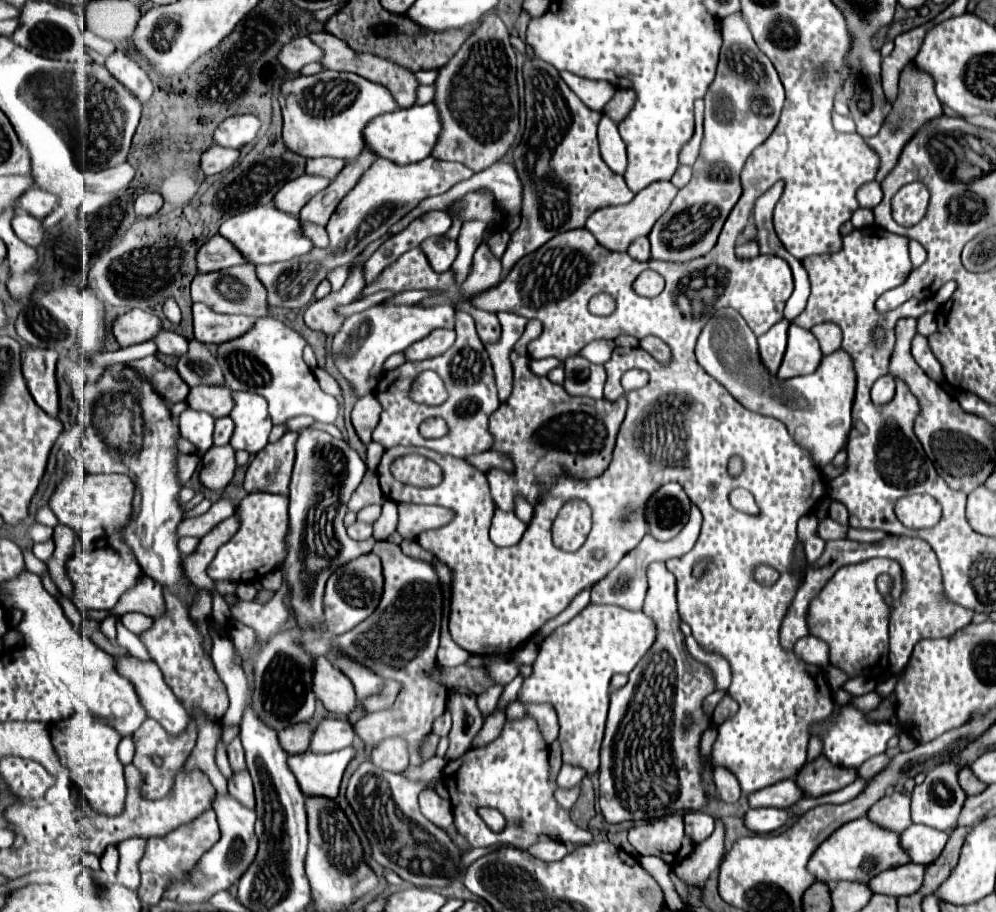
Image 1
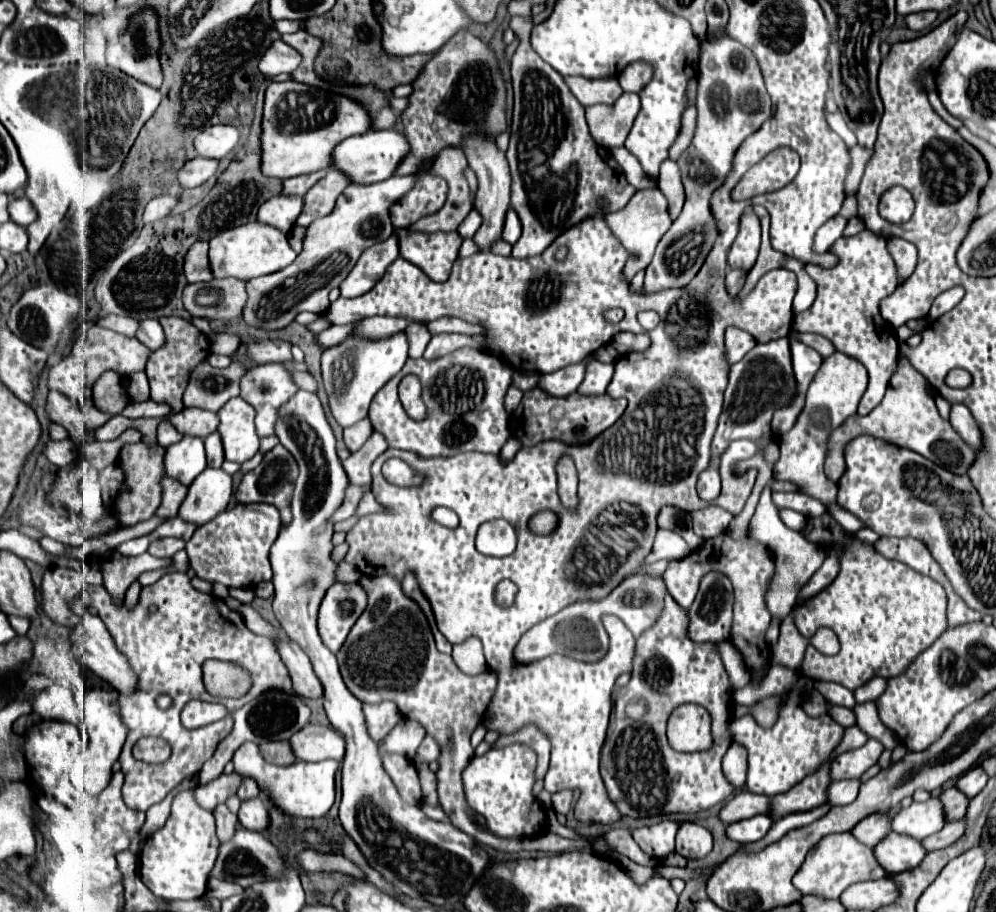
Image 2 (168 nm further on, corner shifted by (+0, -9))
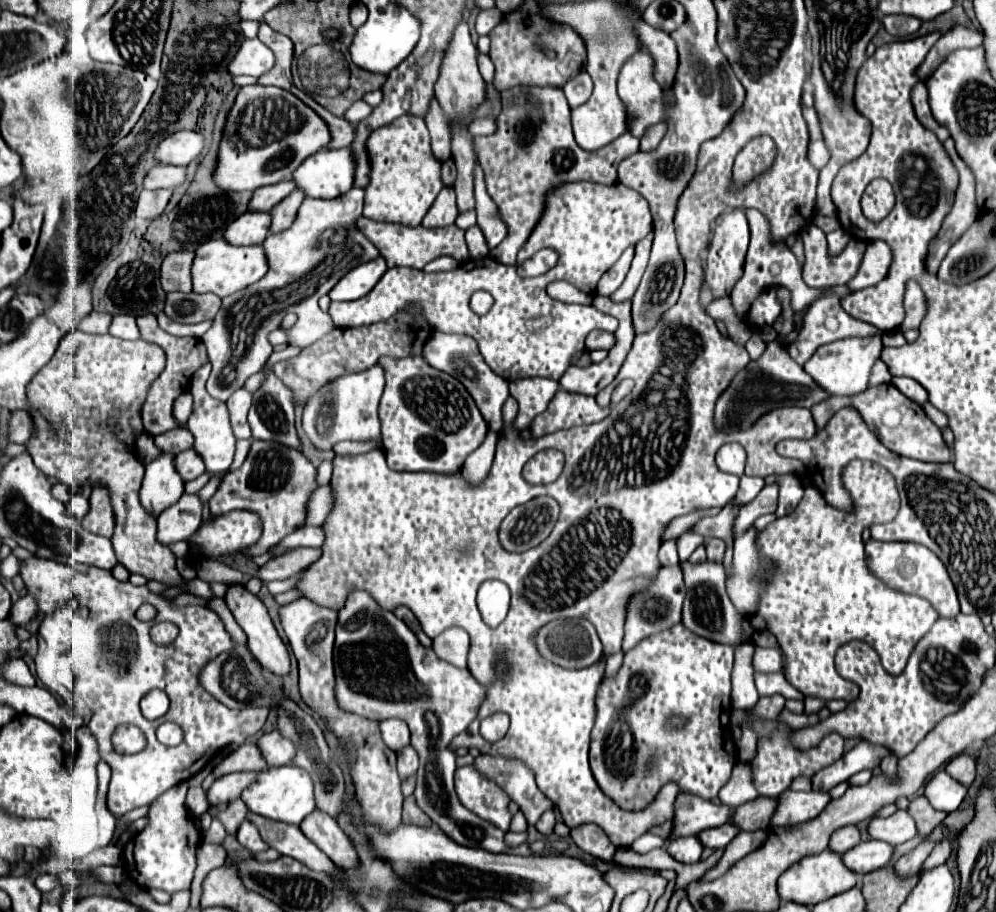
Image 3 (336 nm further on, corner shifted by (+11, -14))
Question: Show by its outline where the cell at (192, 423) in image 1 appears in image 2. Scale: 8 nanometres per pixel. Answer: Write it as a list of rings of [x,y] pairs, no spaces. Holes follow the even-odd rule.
[[[186,435],[176,445],[170,445],[166,449],[166,469],[172,479],[190,485],[206,469],[204,439]]]

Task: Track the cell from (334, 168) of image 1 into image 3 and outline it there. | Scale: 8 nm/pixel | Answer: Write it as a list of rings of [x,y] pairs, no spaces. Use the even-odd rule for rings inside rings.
[[[285,180],[279,182],[275,186],[263,186],[259,190],[253,192],[253,198],[247,206],[247,210],[257,210],[257,212],[269,212],[271,206],[275,206],[277,202],[281,202],[287,194],[291,194],[295,190],[295,182]]]

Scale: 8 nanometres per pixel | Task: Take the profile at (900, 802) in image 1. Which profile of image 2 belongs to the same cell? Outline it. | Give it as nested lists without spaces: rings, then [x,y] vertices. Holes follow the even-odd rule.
[[[874,813],[866,819],[862,819],[854,829],[854,837],[862,841],[868,847],[876,847],[888,833],[890,833],[890,817],[884,813]]]

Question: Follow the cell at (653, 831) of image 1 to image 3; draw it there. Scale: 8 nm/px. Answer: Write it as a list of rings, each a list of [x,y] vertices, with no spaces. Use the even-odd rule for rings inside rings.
[[[647,832],[647,834],[639,836],[639,838],[631,844],[631,848],[633,848],[635,852],[639,852],[639,854],[645,854],[645,852],[649,852],[649,850],[653,850],[653,848],[661,848],[663,844],[665,844],[663,838]]]

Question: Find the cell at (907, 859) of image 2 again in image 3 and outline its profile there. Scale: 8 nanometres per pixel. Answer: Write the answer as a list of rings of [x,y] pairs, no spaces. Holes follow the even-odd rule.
[[[867,840],[867,842],[859,842],[855,848],[847,850],[843,854],[843,864],[855,872],[857,876],[863,876],[867,872],[879,870],[881,866],[887,864],[887,860],[893,854],[893,846],[887,842],[879,842],[879,840]]]

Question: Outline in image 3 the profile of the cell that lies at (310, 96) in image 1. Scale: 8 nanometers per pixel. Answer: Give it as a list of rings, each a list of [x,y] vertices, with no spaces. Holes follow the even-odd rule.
[[[257,84],[241,86],[235,98],[235,104],[227,112],[227,120],[225,120],[225,128],[223,128],[223,136],[217,152],[217,166],[213,170],[213,182],[225,192],[245,192],[245,190],[253,192],[261,186],[291,180],[291,174],[295,172],[295,168],[307,156],[325,148],[329,138],[331,136],[329,136],[327,124],[291,92],[275,86],[257,86]]]

